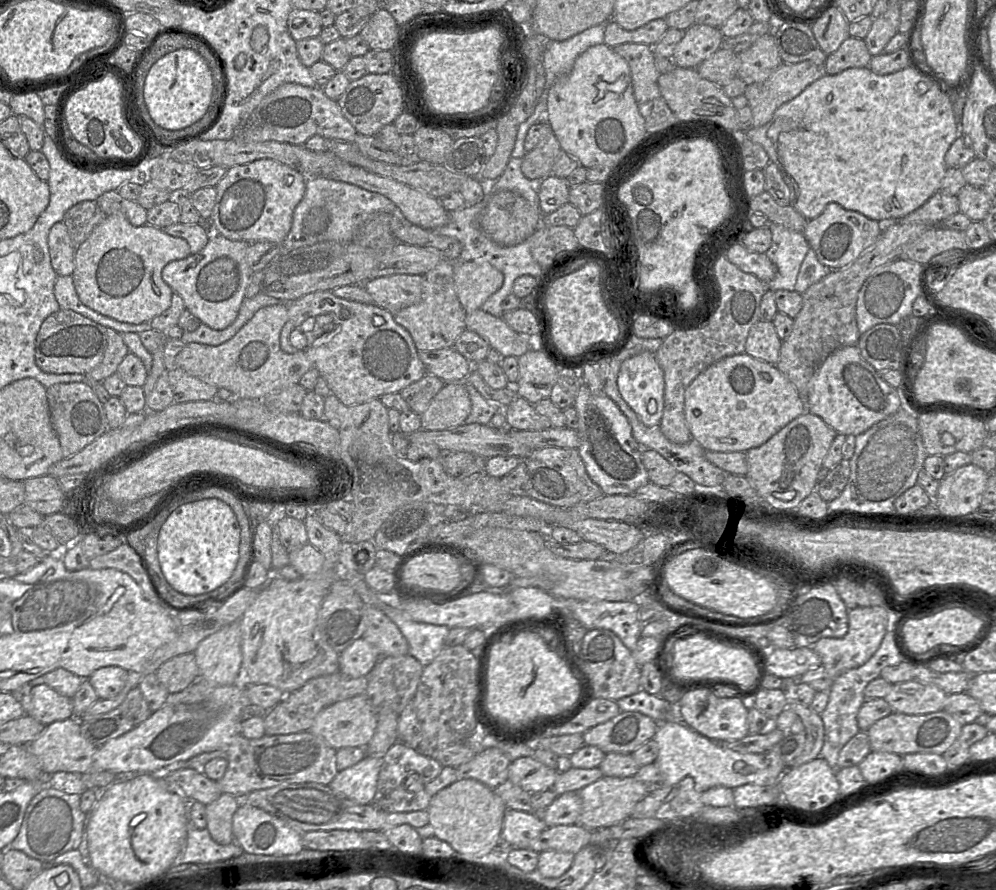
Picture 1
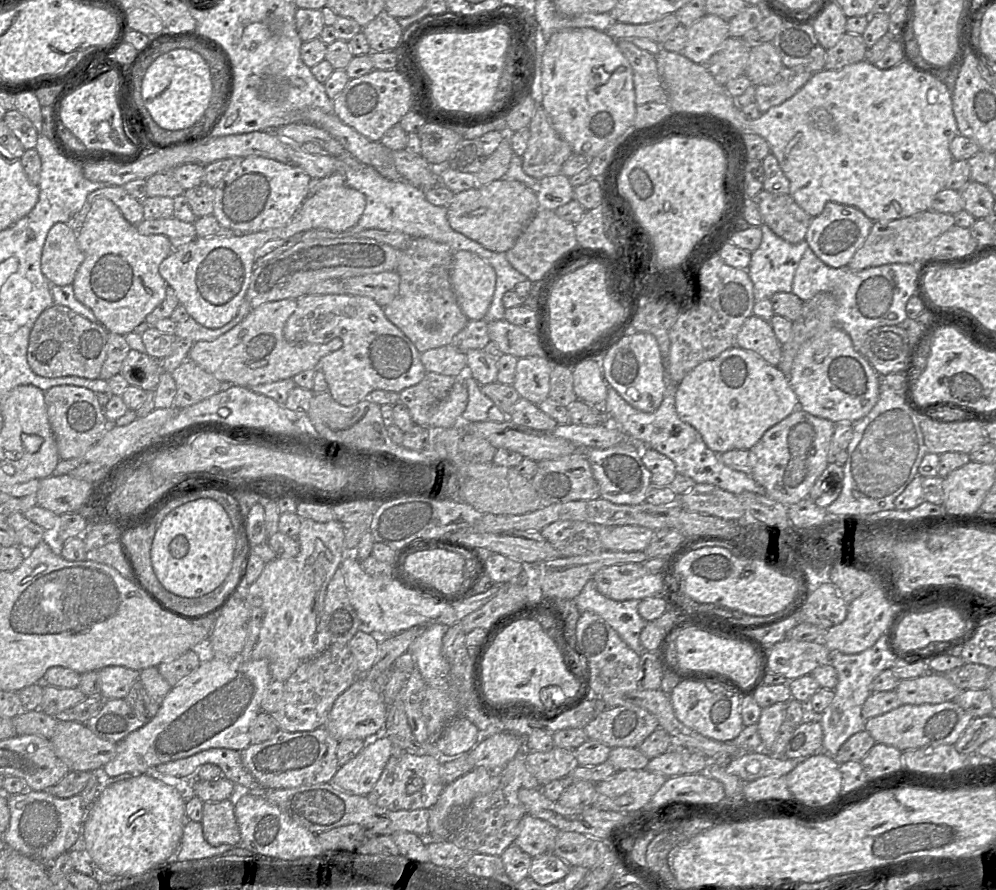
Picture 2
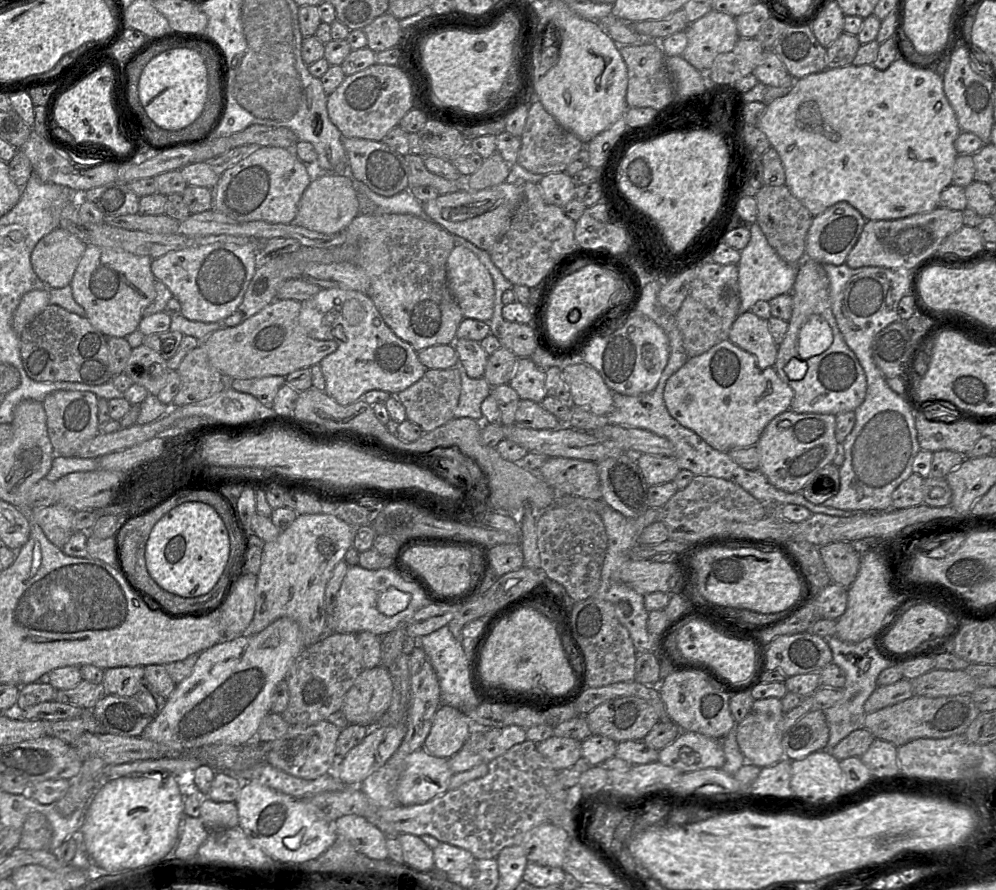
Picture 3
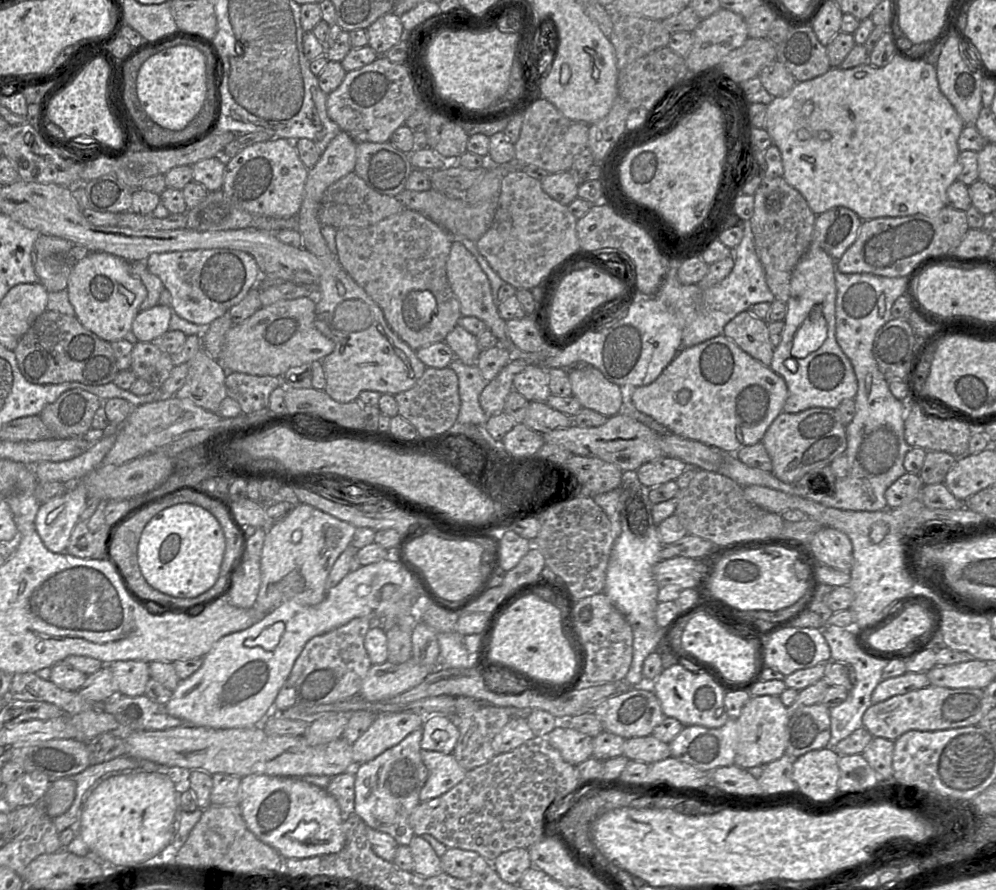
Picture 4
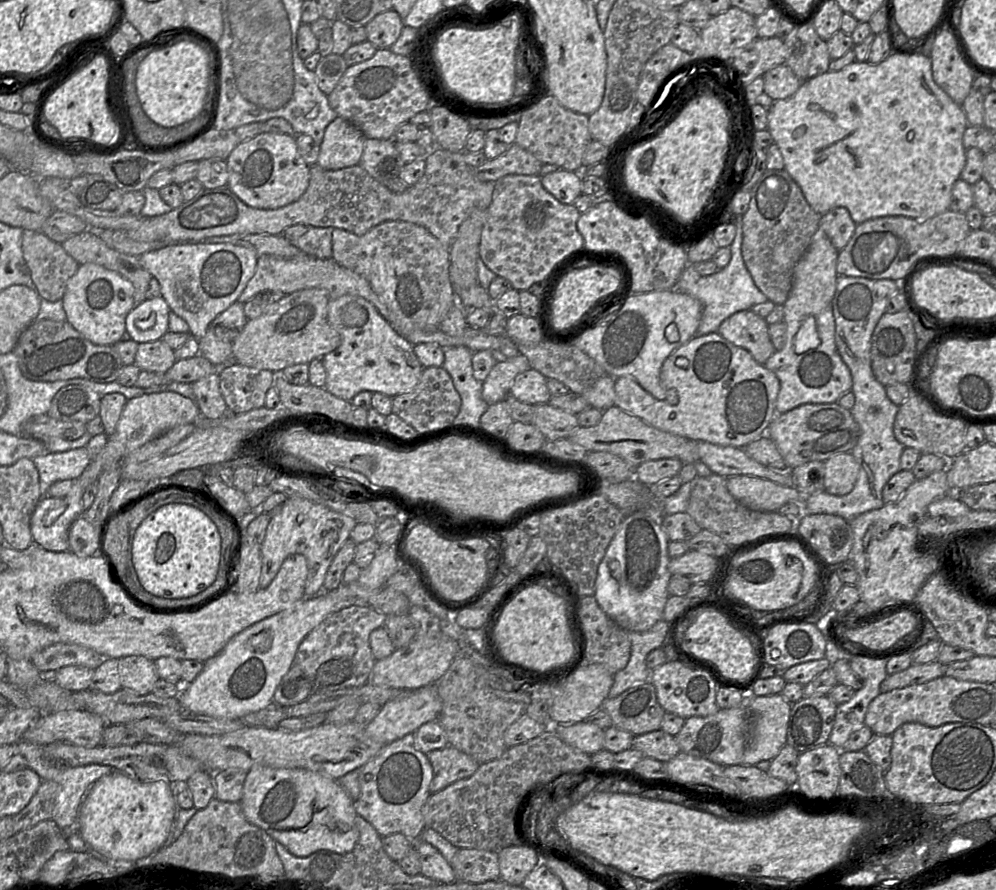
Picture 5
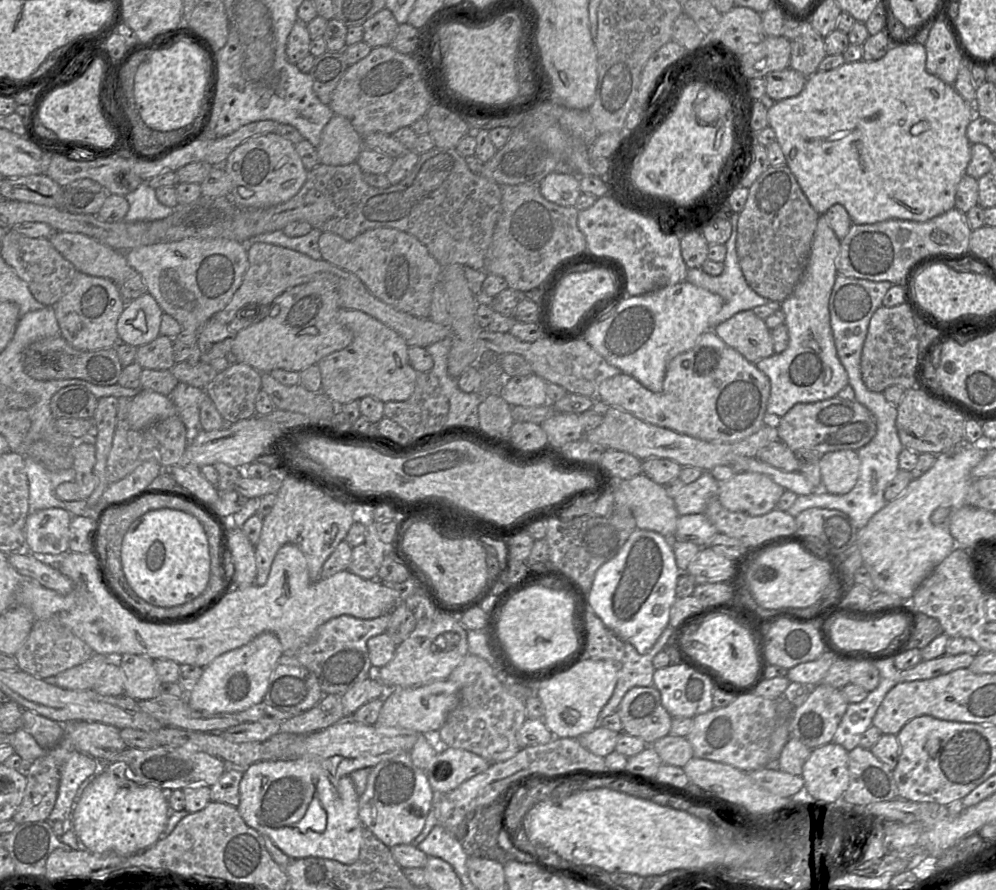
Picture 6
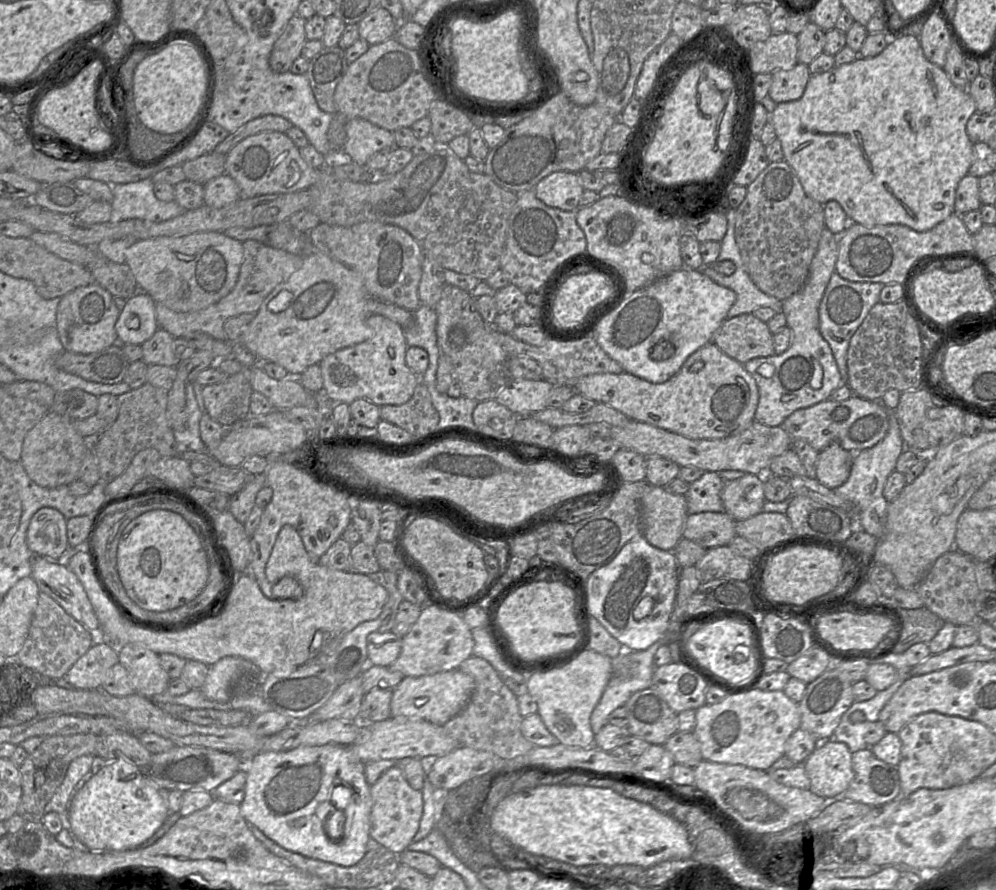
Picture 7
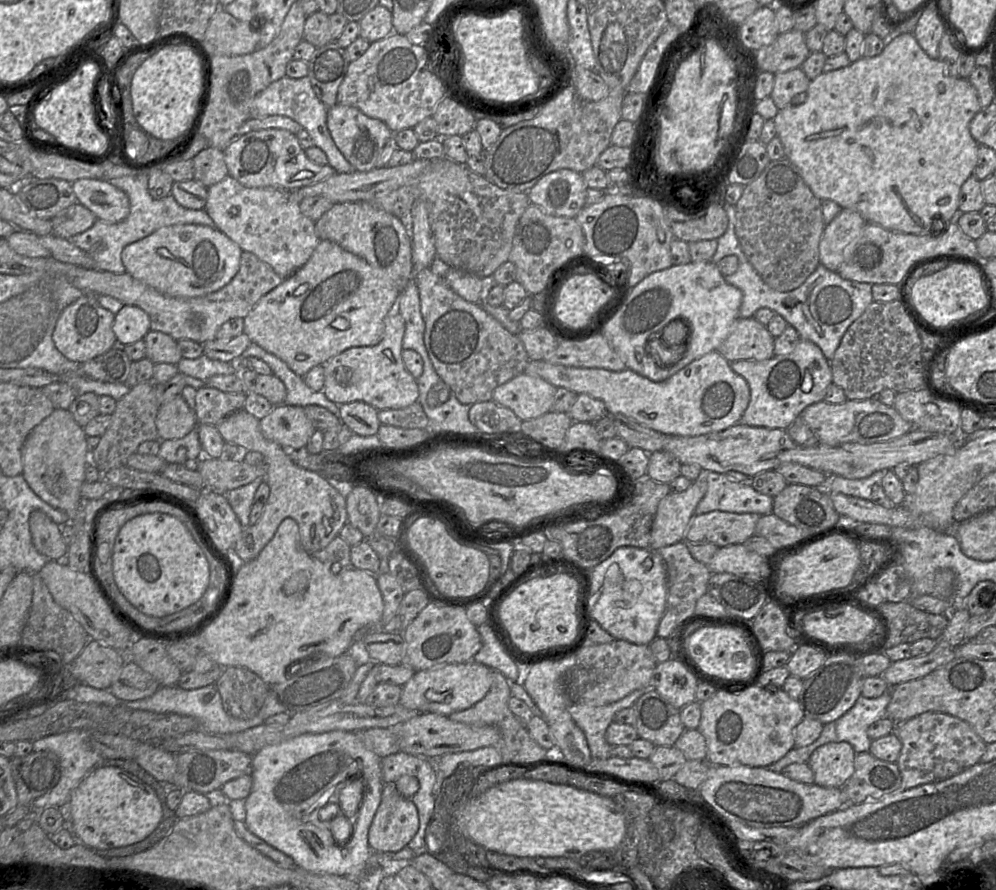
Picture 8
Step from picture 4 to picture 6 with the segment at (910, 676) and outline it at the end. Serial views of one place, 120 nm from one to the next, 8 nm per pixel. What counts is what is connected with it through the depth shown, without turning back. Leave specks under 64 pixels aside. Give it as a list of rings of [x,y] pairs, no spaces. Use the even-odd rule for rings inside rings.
[[[968,653],[958,655],[944,654],[935,659],[922,660],[913,668],[900,672],[900,682],[931,679],[953,670],[968,668],[974,656]]]

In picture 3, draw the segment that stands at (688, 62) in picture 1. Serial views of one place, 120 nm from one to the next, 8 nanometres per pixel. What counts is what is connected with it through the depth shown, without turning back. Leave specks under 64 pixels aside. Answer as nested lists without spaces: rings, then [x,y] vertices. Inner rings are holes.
[[[711,10],[686,28],[687,45],[682,57],[697,70],[706,73],[715,58],[731,51],[740,39],[735,17]]]

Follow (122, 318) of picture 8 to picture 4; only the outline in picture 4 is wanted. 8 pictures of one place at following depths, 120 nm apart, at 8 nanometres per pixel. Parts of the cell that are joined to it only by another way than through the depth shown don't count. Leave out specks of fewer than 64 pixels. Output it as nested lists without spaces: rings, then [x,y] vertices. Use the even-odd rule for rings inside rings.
[[[156,305],[139,311],[132,323],[131,332],[139,342],[152,342],[169,330],[172,308]]]

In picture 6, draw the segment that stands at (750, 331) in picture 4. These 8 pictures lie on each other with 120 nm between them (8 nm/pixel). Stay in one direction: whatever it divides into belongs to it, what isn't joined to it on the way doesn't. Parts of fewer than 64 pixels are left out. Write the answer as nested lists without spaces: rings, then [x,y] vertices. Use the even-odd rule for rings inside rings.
[[[752,310],[736,313],[713,331],[751,363],[756,364],[775,353],[771,330]]]

